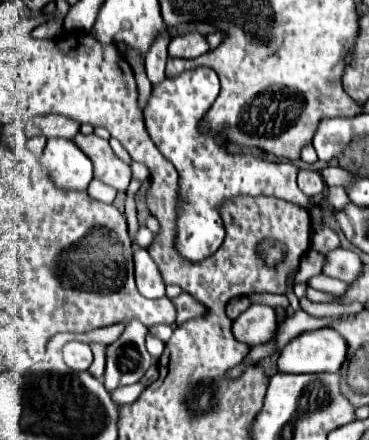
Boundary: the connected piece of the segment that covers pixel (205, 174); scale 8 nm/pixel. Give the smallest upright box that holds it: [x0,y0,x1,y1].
[144,68,314,262]

